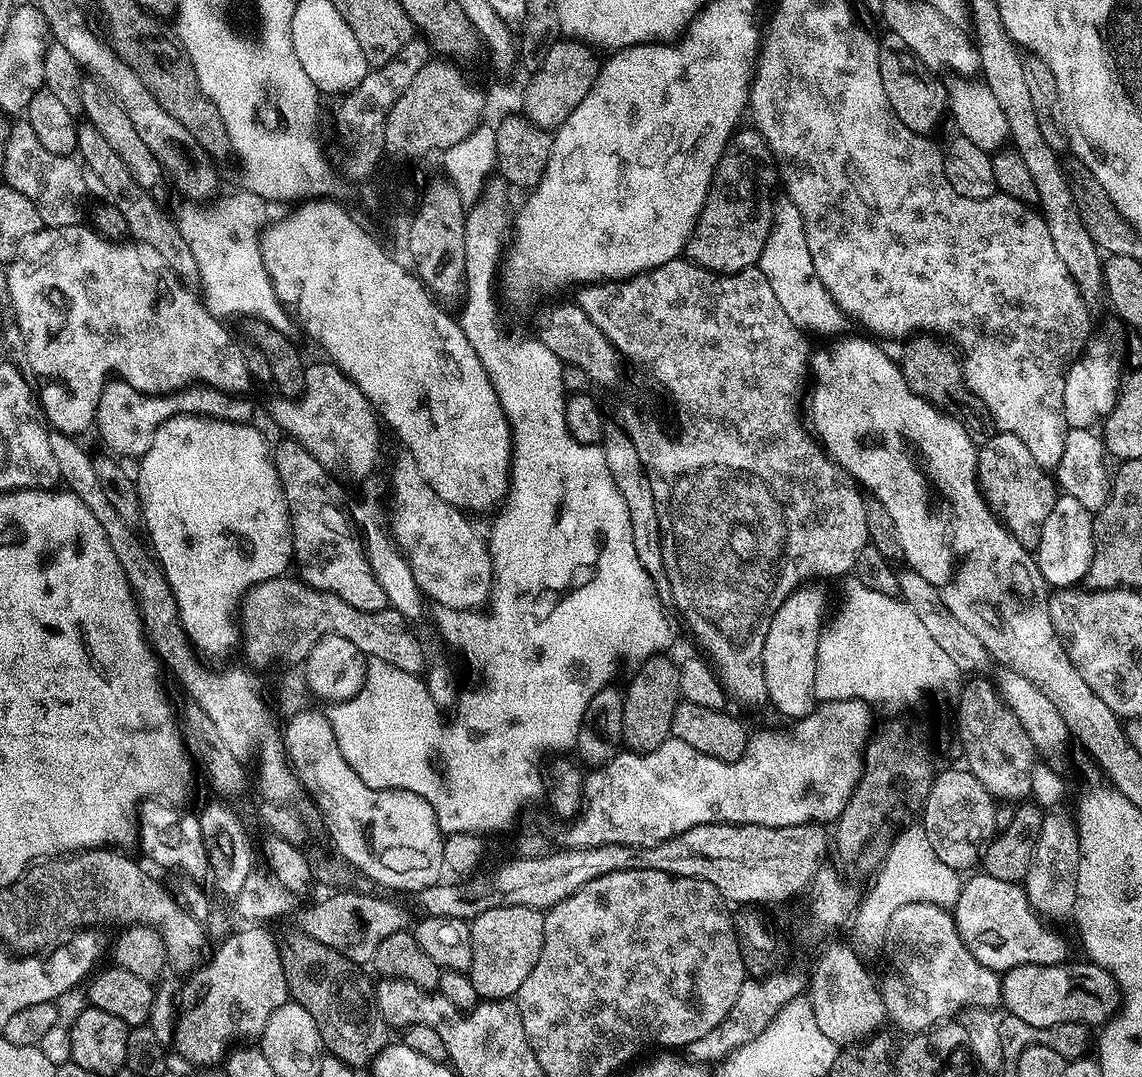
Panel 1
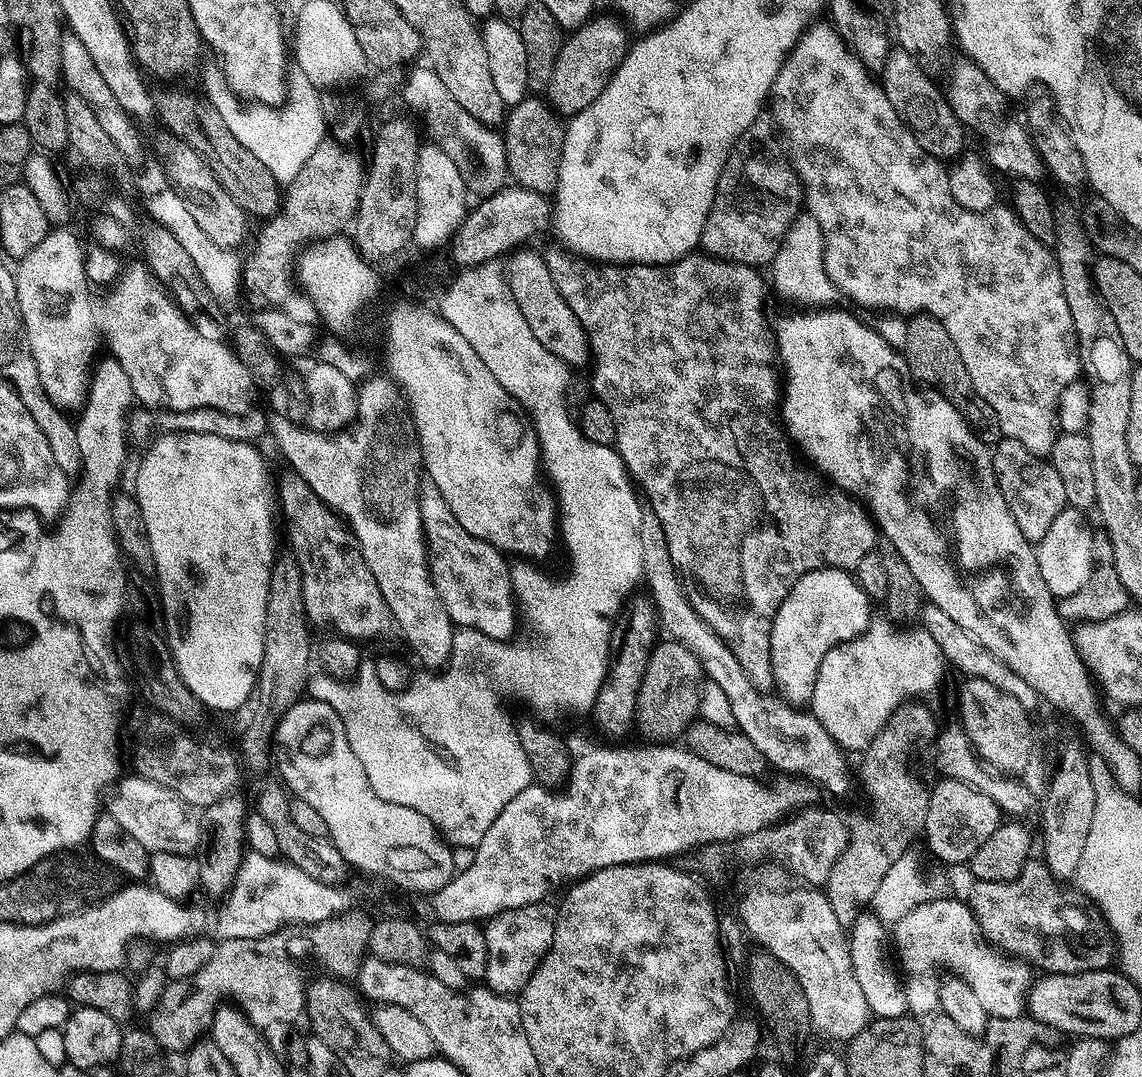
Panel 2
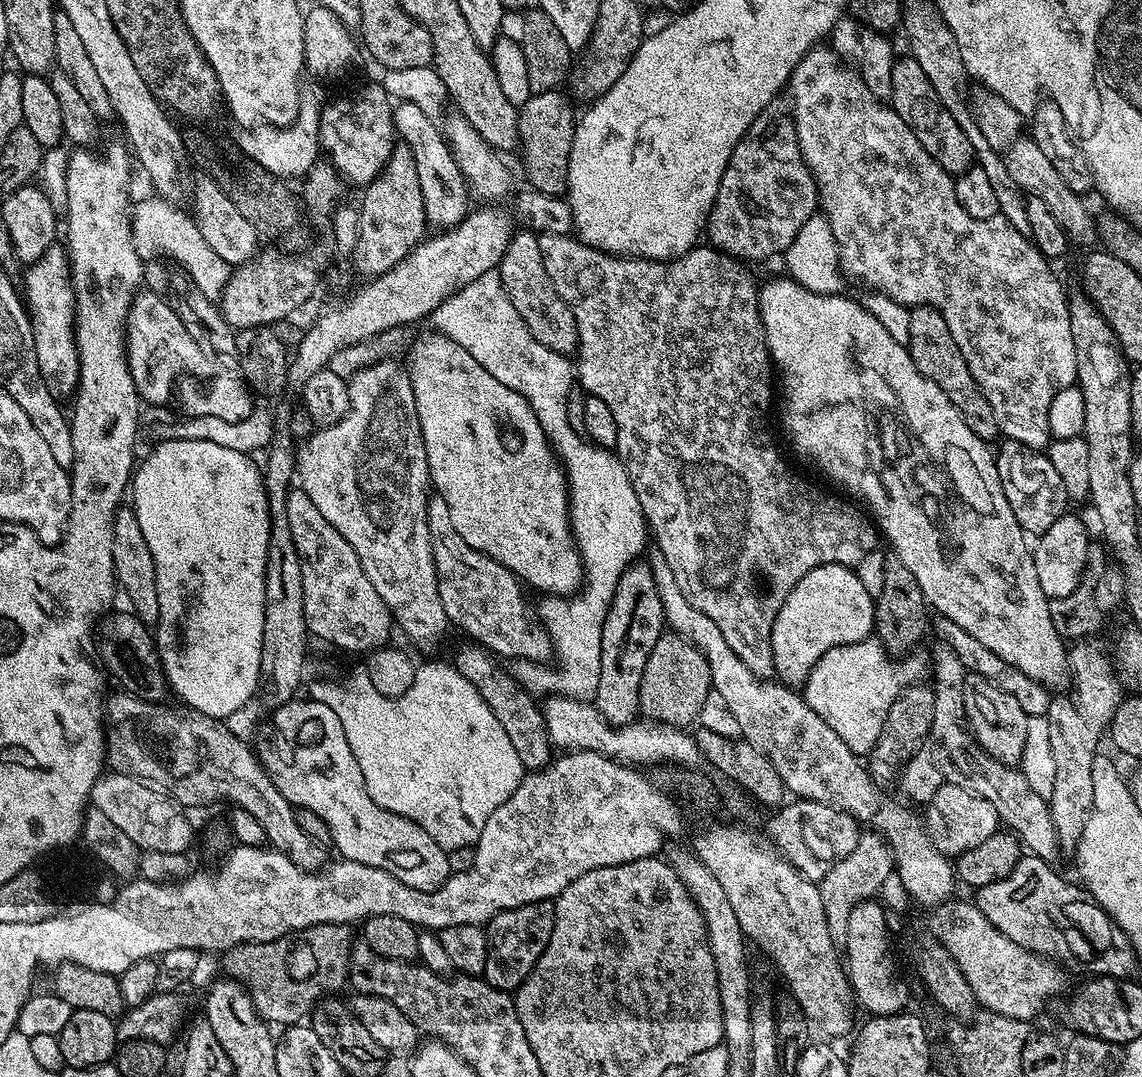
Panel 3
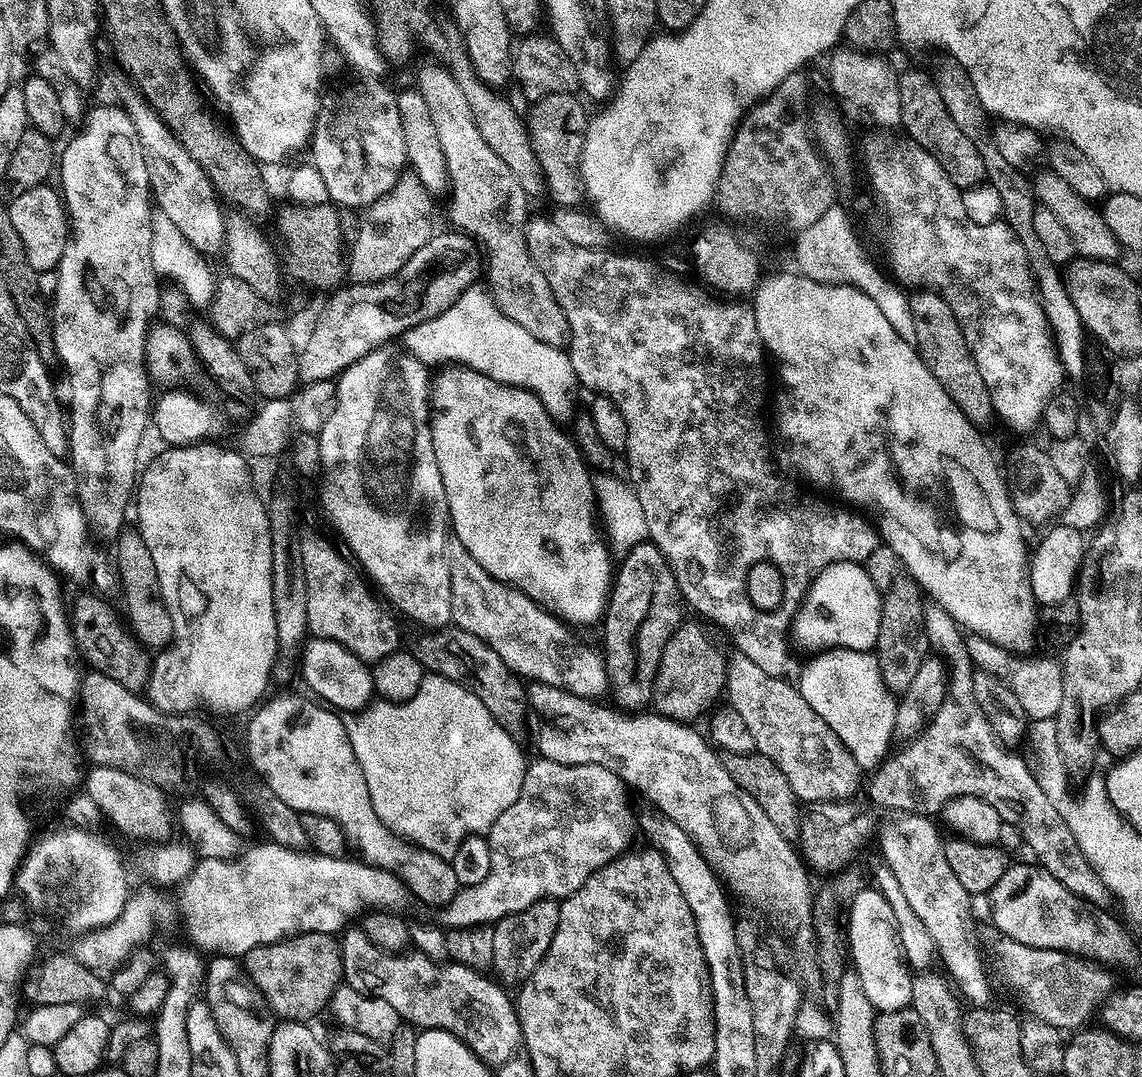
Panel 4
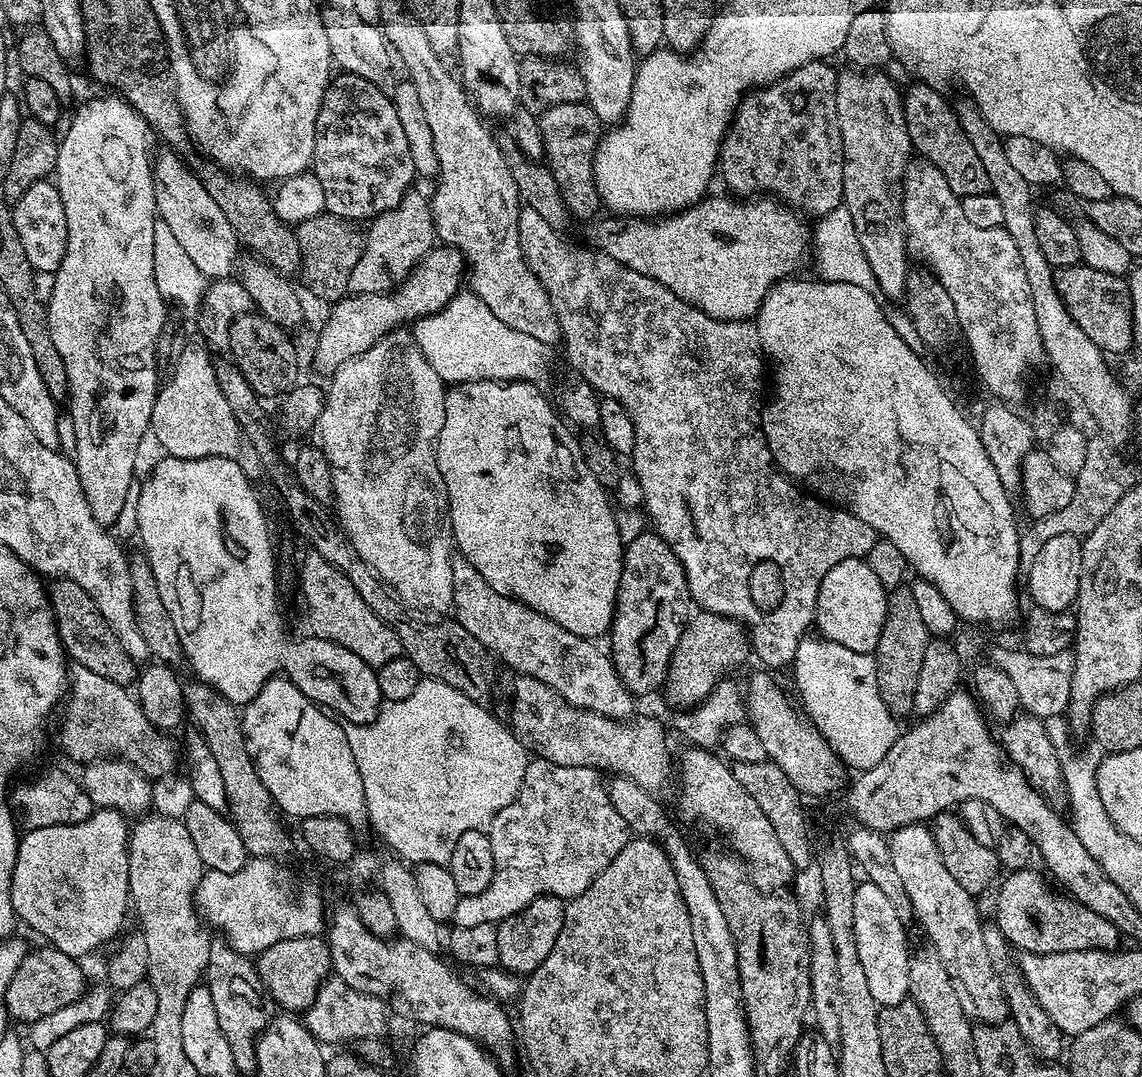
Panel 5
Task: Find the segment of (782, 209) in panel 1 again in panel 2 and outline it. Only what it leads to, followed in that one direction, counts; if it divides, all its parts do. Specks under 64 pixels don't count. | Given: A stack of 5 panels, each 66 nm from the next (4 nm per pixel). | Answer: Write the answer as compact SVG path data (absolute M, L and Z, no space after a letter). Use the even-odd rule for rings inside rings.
M807 214L796 217L786 230L784 241L769 267L770 282L775 290L786 300L802 306L801 308L824 308L838 298L836 287L830 282L824 268L824 239L814 218Z

